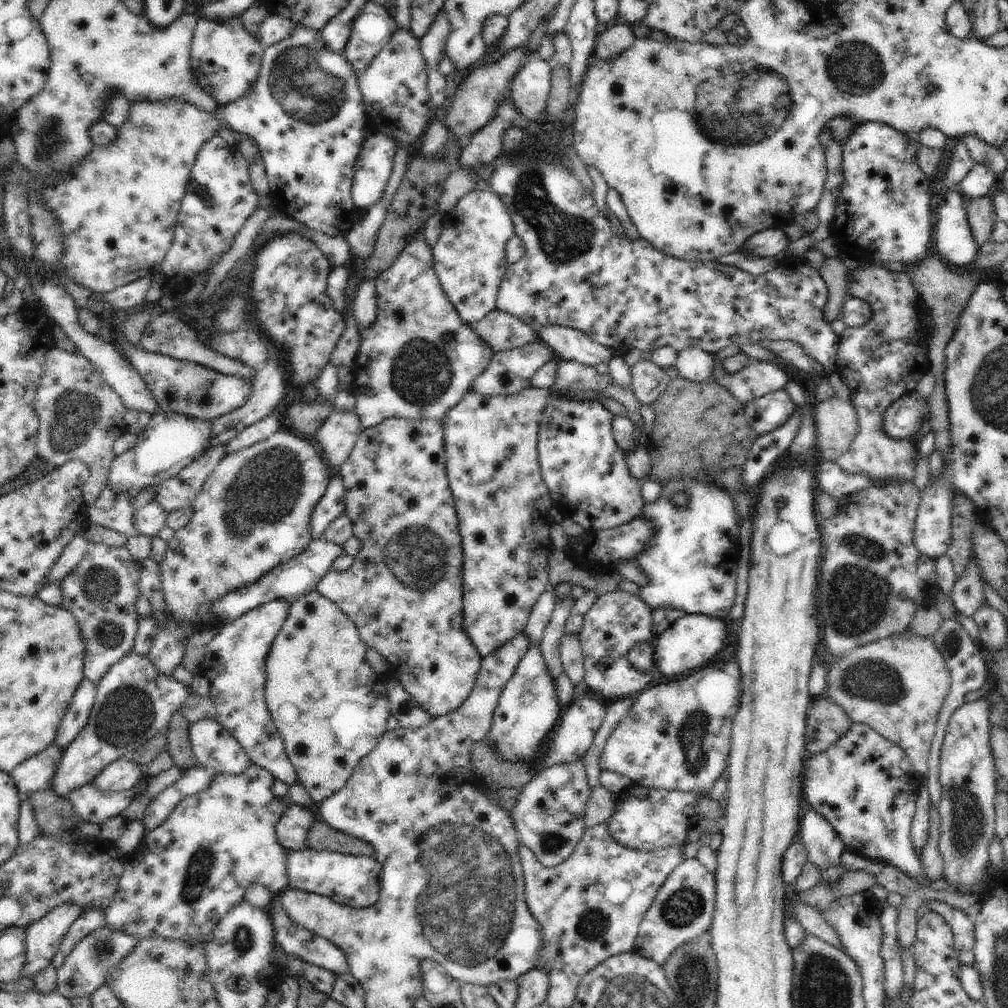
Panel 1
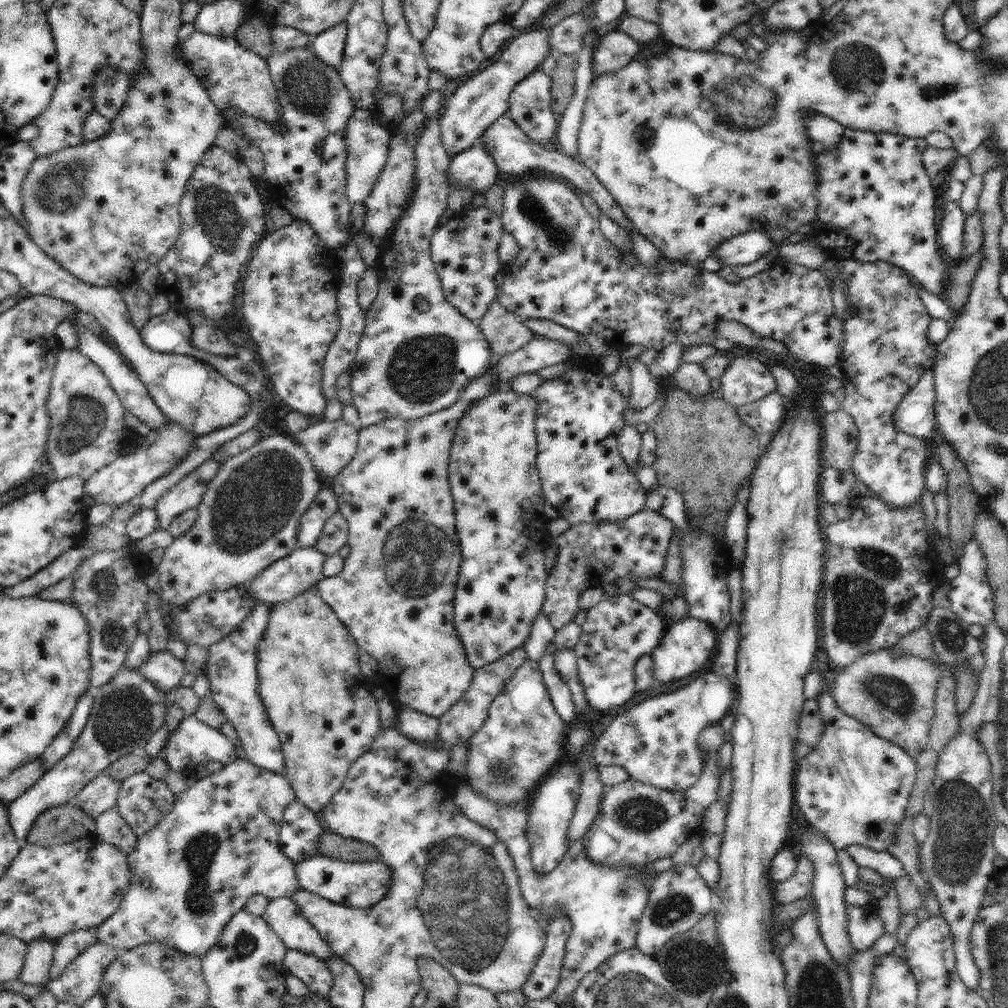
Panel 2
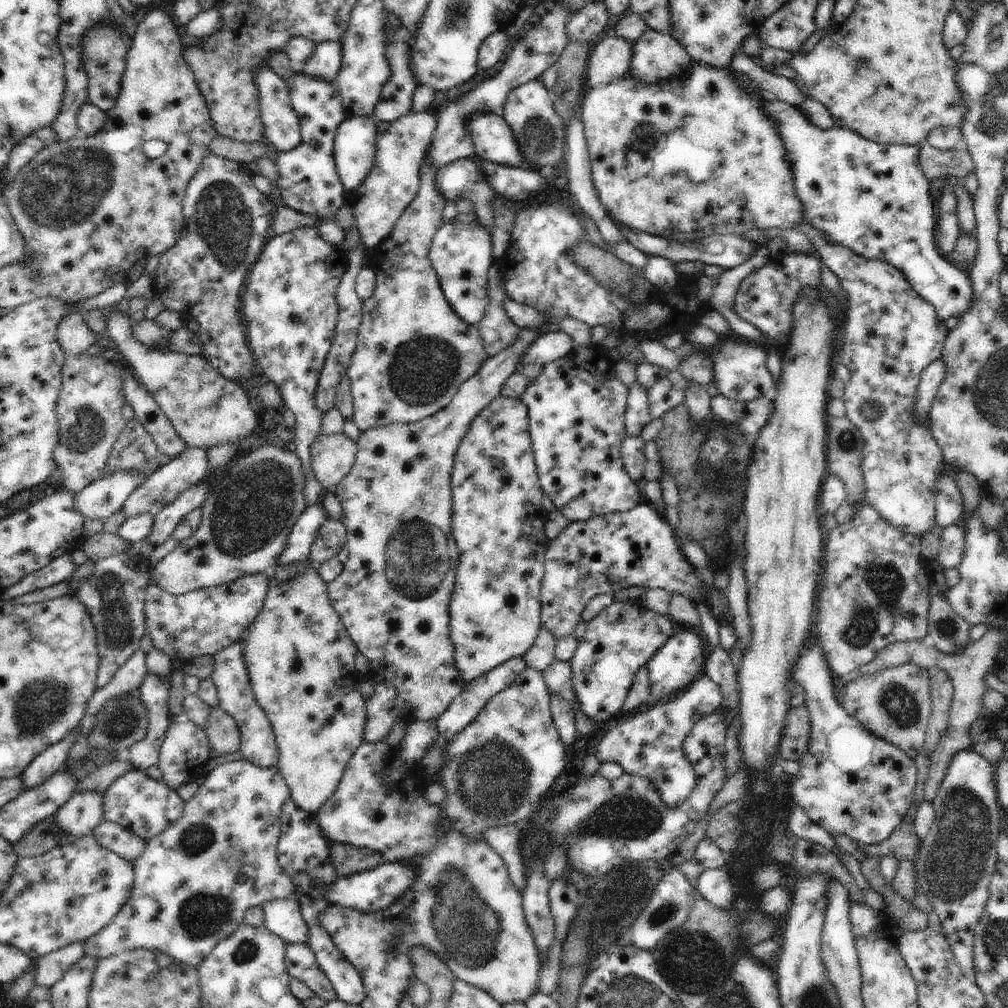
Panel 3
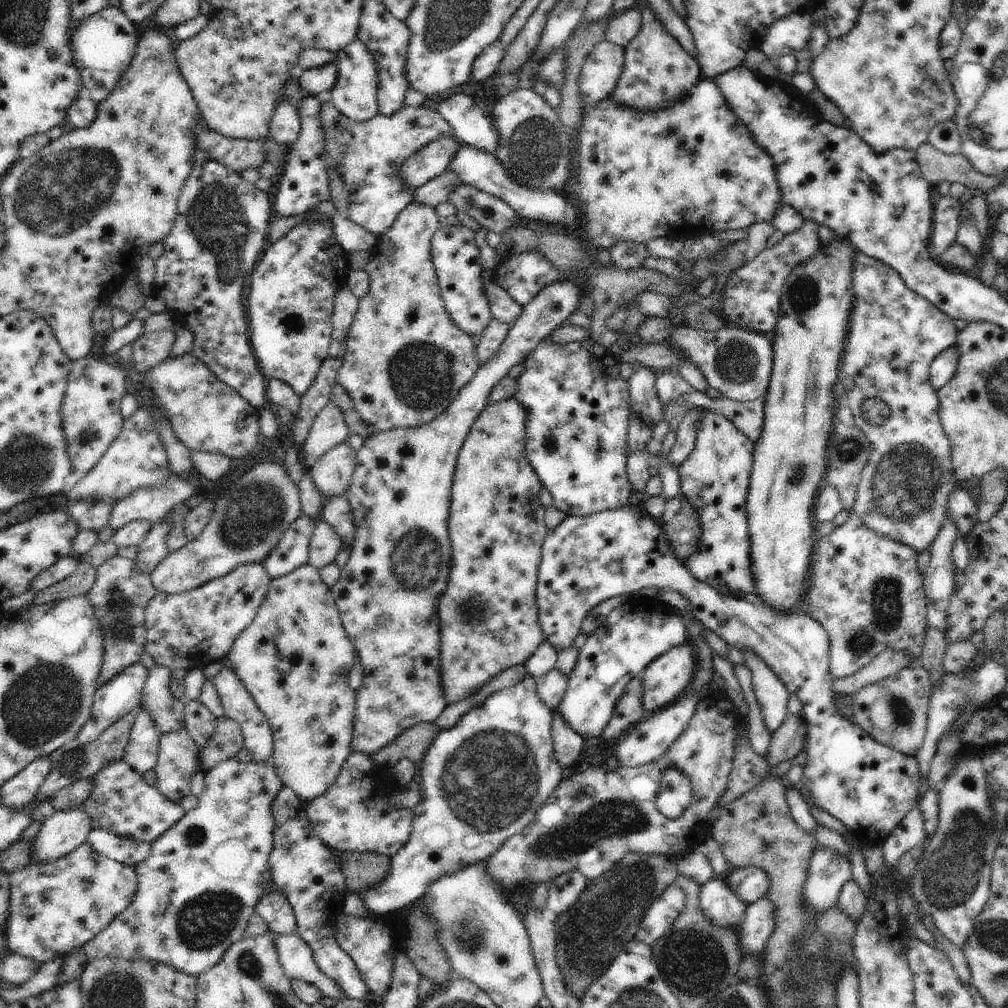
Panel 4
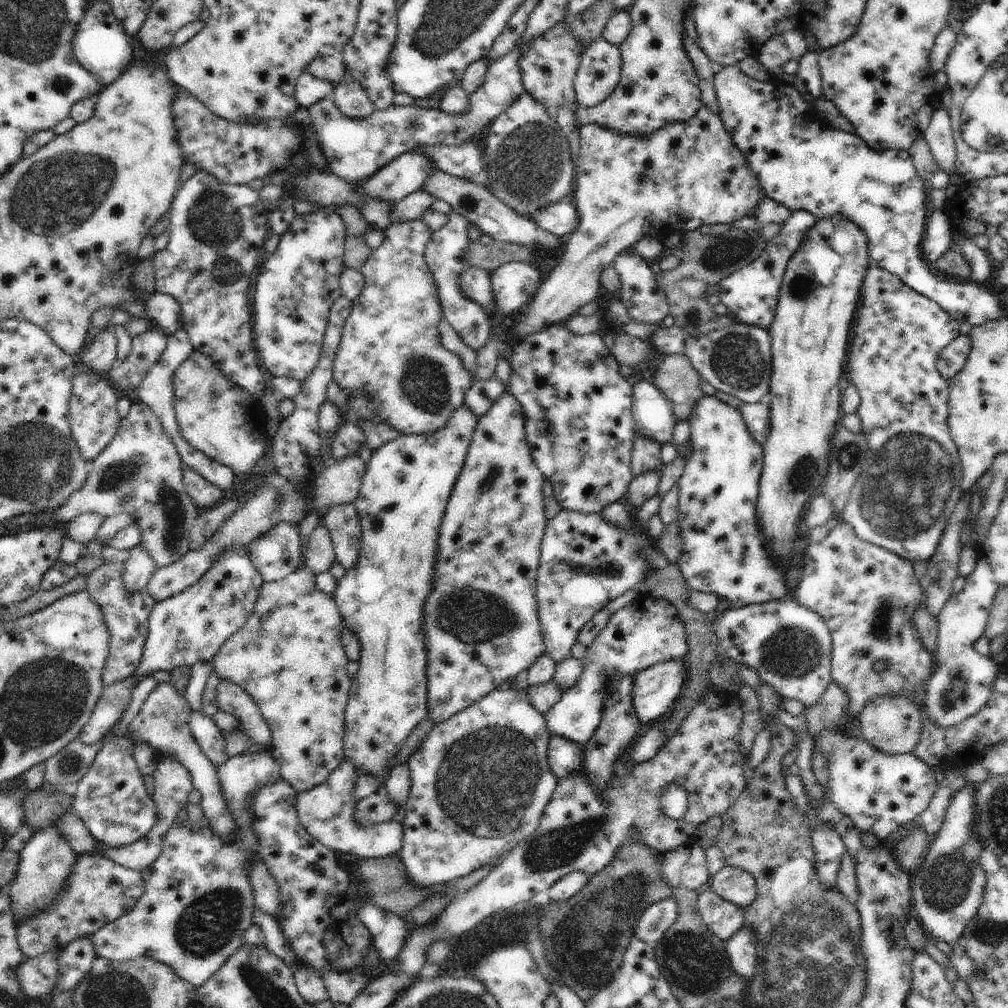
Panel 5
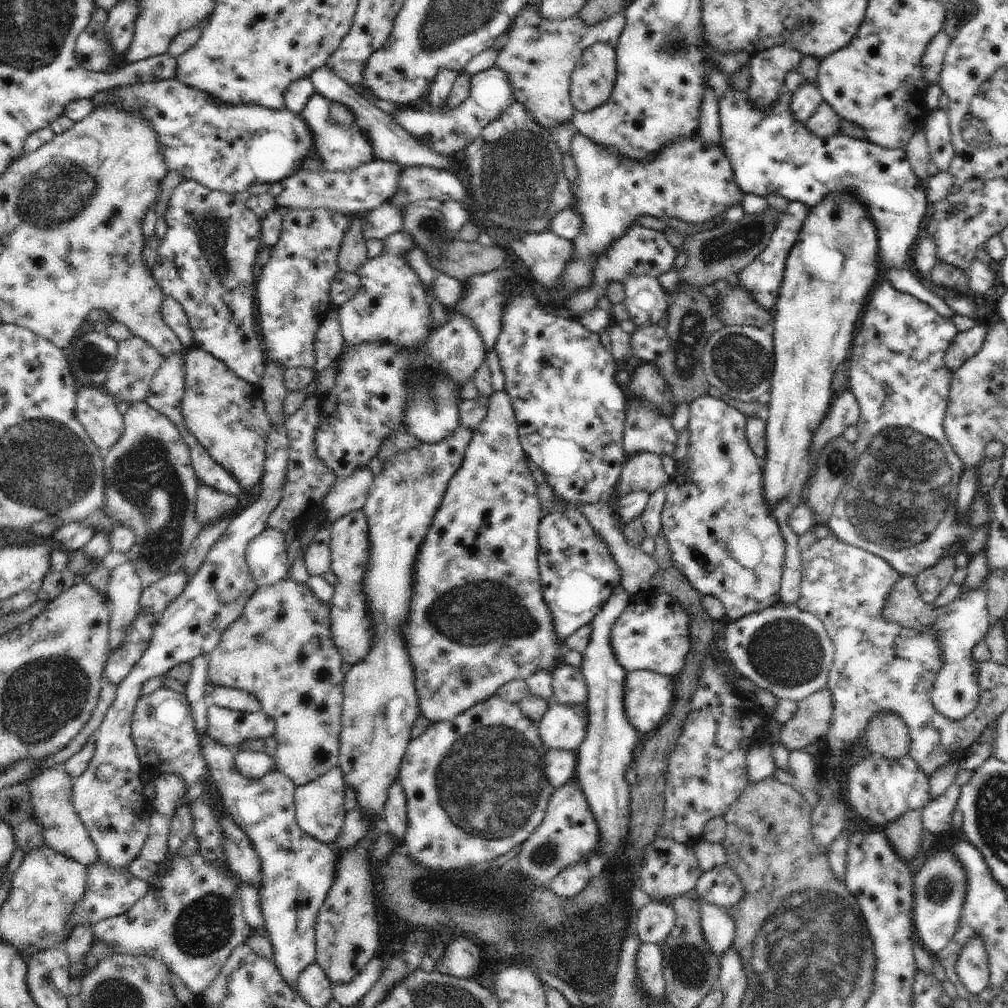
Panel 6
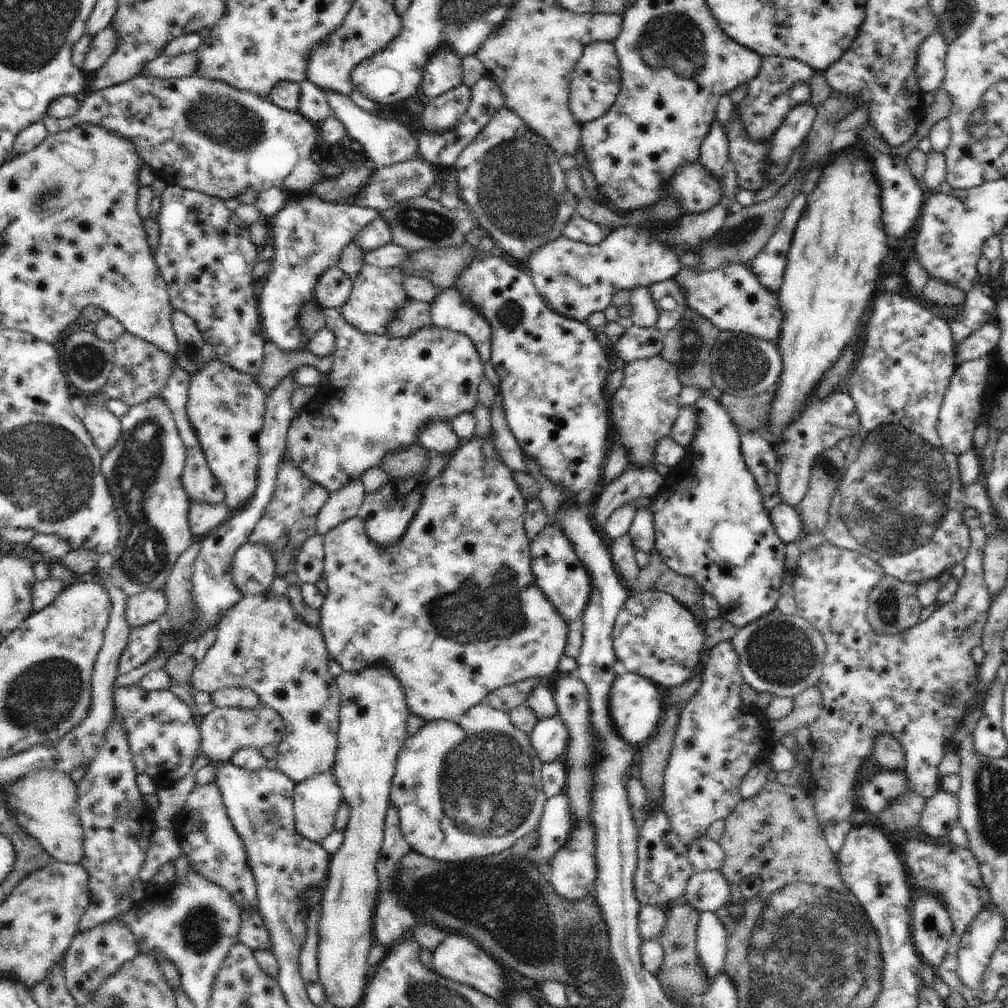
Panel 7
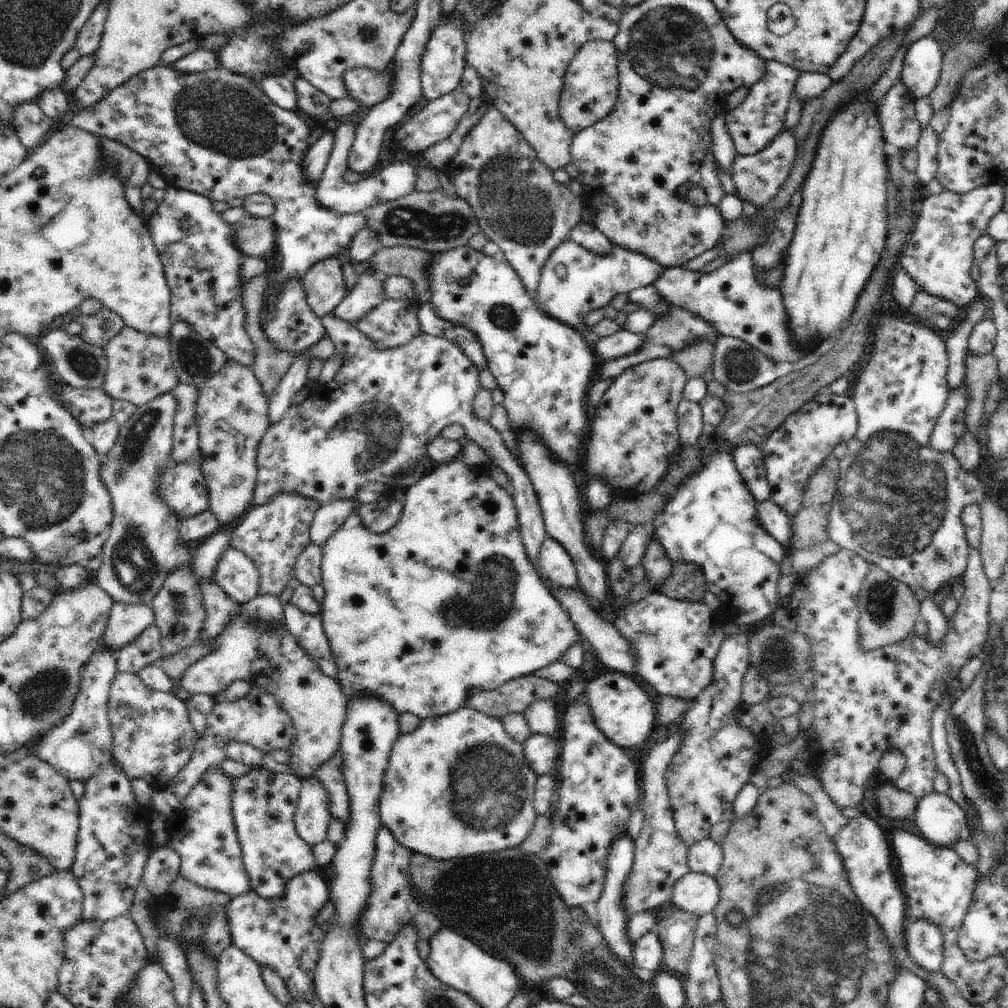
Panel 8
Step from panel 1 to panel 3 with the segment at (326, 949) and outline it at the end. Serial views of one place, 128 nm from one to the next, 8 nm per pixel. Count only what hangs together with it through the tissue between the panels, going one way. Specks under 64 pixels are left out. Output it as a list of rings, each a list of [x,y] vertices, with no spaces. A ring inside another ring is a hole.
[[[292,897],[276,899],[262,905],[264,926],[280,936],[285,944],[307,944],[309,928],[300,914],[300,904]]]

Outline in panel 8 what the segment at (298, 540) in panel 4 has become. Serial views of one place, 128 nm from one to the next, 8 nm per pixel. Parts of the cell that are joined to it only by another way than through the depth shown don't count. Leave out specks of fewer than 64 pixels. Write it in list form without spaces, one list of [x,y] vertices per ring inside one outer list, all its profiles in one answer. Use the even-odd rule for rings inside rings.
[[[230,547],[220,556],[212,580],[243,605],[258,595],[260,572],[244,552]]]

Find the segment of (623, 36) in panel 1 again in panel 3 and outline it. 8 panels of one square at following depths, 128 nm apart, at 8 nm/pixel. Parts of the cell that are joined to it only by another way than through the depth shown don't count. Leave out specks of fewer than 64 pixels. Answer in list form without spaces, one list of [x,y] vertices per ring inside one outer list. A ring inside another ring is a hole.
[[[601,36],[587,60],[584,93],[592,88],[604,88],[628,73],[632,48],[622,38]]]

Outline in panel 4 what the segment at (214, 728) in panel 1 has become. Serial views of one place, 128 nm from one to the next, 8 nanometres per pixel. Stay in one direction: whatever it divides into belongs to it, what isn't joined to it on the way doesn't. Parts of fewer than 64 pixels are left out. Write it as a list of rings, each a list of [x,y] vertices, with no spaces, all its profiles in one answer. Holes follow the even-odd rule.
[[[186,727],[167,731],[160,737],[155,771],[155,787],[162,796],[180,804],[182,798],[191,794],[190,782],[198,771],[201,750],[190,738]]]

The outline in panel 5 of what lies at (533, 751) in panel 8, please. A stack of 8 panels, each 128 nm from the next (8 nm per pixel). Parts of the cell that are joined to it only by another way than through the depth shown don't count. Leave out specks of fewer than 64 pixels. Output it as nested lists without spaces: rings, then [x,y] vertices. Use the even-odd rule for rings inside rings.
[[[632,601],[628,606],[614,612],[602,624],[600,634],[594,638],[590,648],[586,649],[584,672],[580,674],[576,684],[566,694],[562,694],[545,714],[550,736],[562,736],[580,746],[584,746],[594,736],[602,720],[608,676],[611,679],[616,676],[634,677],[653,664],[682,660],[688,652],[687,634],[679,612],[670,612],[670,616],[666,612],[666,618],[662,618],[662,614],[652,616],[650,612],[646,612],[644,604],[636,608]]]

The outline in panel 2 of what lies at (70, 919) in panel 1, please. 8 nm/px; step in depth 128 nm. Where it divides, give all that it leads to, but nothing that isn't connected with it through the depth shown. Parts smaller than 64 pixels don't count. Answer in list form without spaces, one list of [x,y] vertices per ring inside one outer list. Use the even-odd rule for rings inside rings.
[[[35,939],[27,944],[25,964],[18,978],[23,984],[46,986],[50,982],[55,946],[56,943],[47,939]]]

